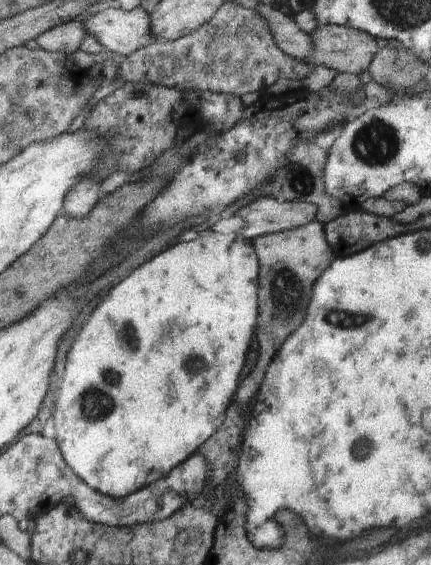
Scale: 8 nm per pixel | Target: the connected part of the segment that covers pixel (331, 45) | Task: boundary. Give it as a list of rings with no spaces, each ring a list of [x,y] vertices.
[[[324,24],[309,34],[313,37],[313,54],[307,61],[310,64],[334,68],[338,72],[348,72],[358,76],[367,77],[370,63],[378,50],[376,37],[370,33],[362,32],[358,29],[336,26],[334,24]]]

